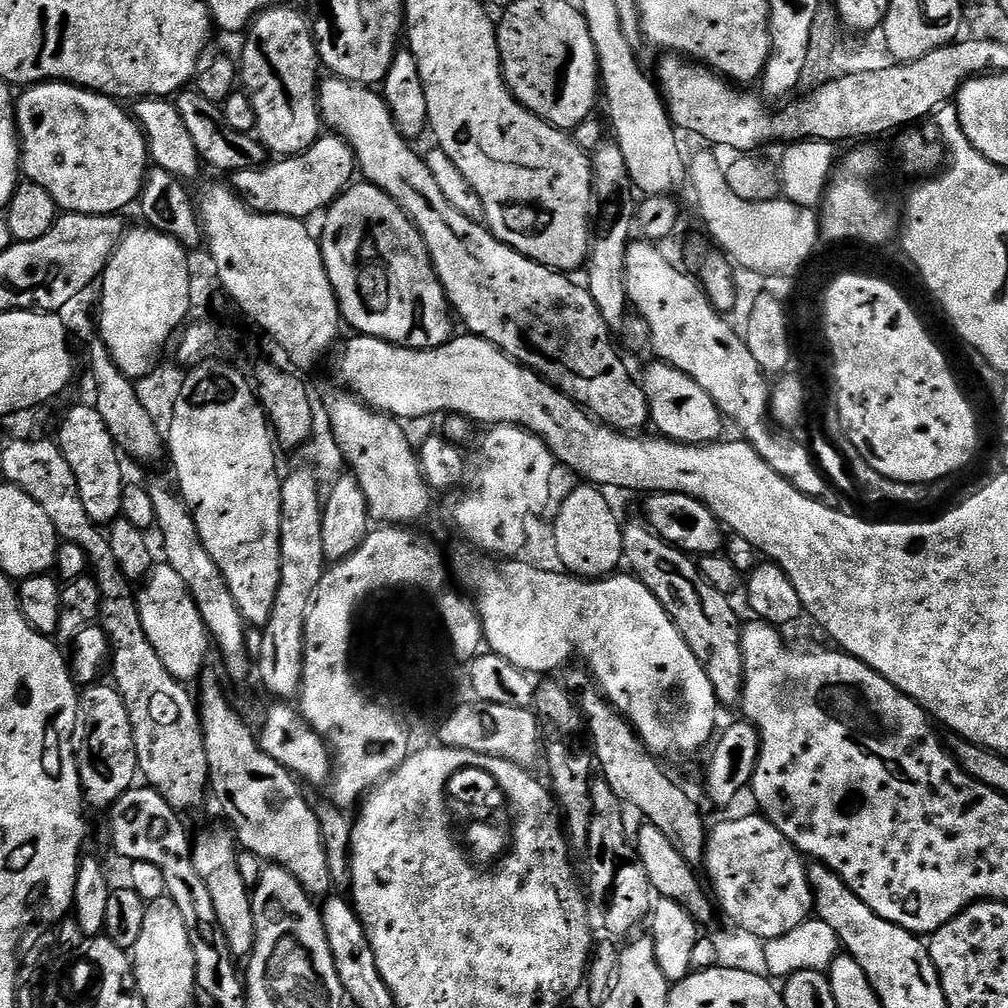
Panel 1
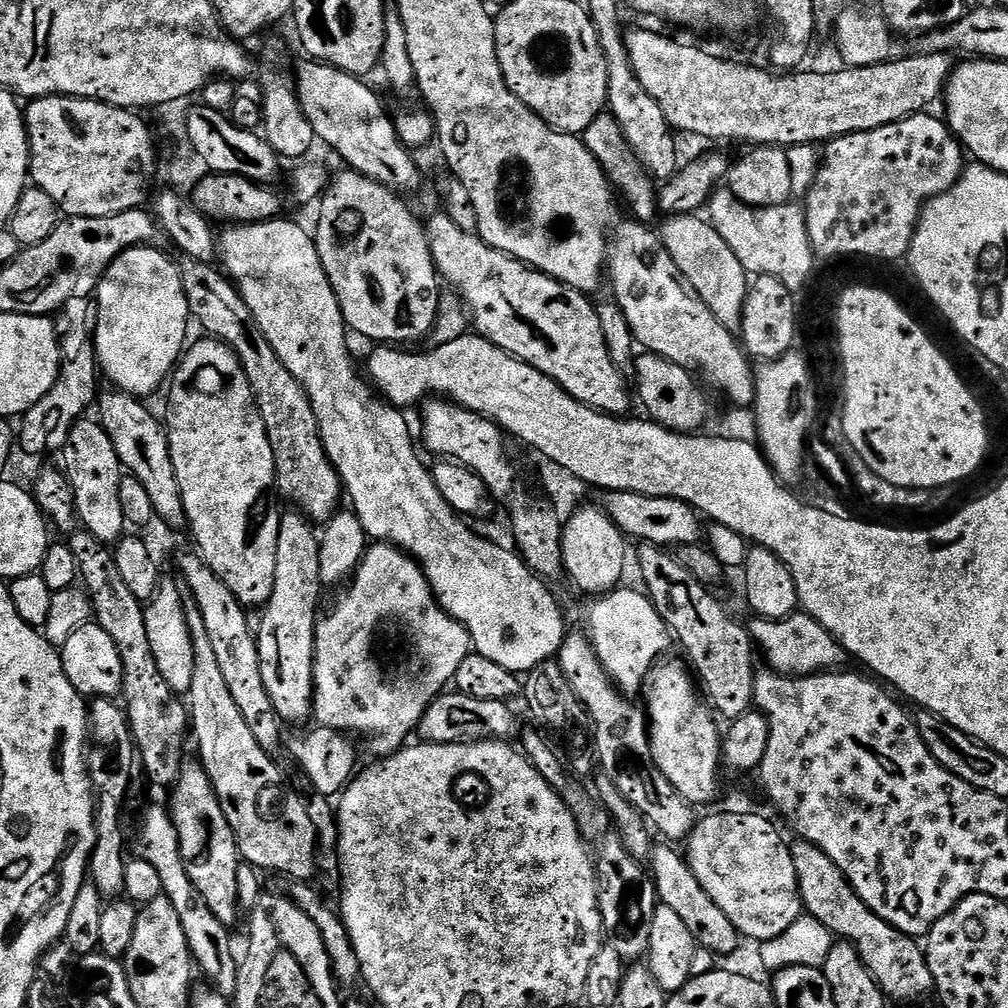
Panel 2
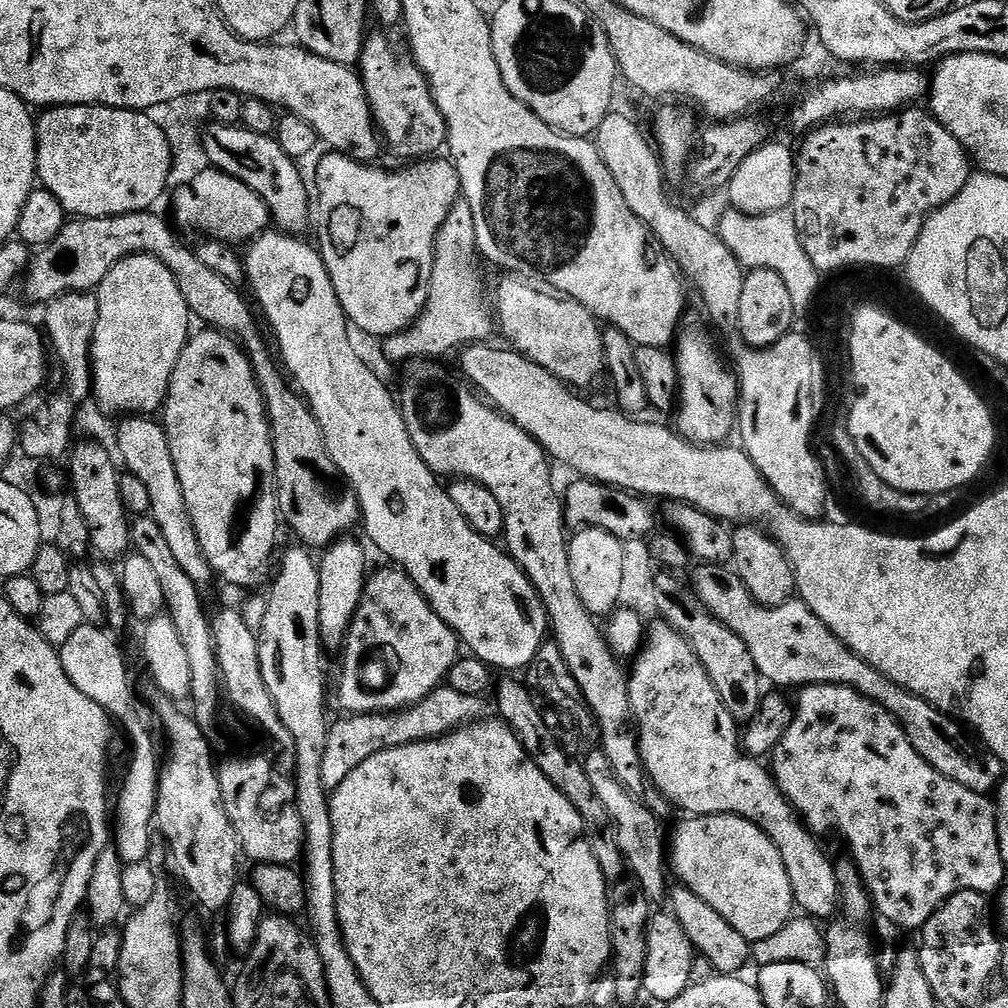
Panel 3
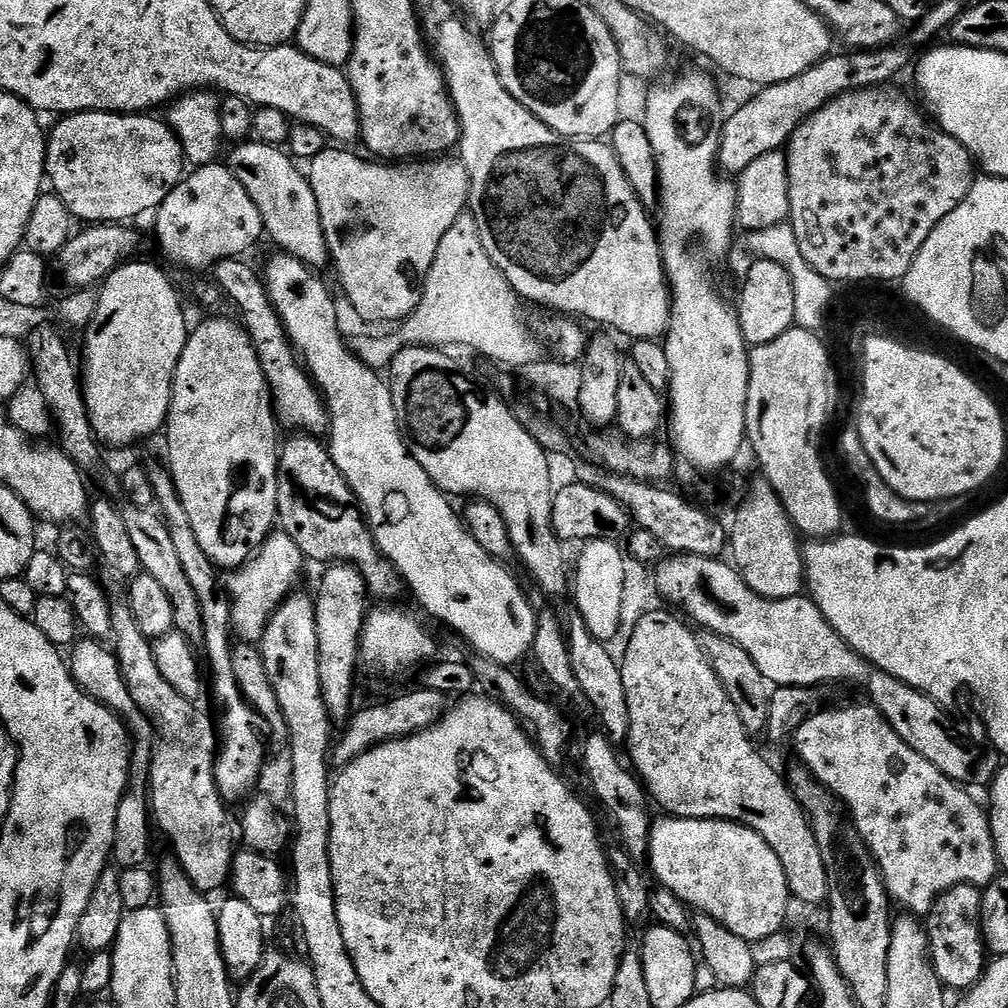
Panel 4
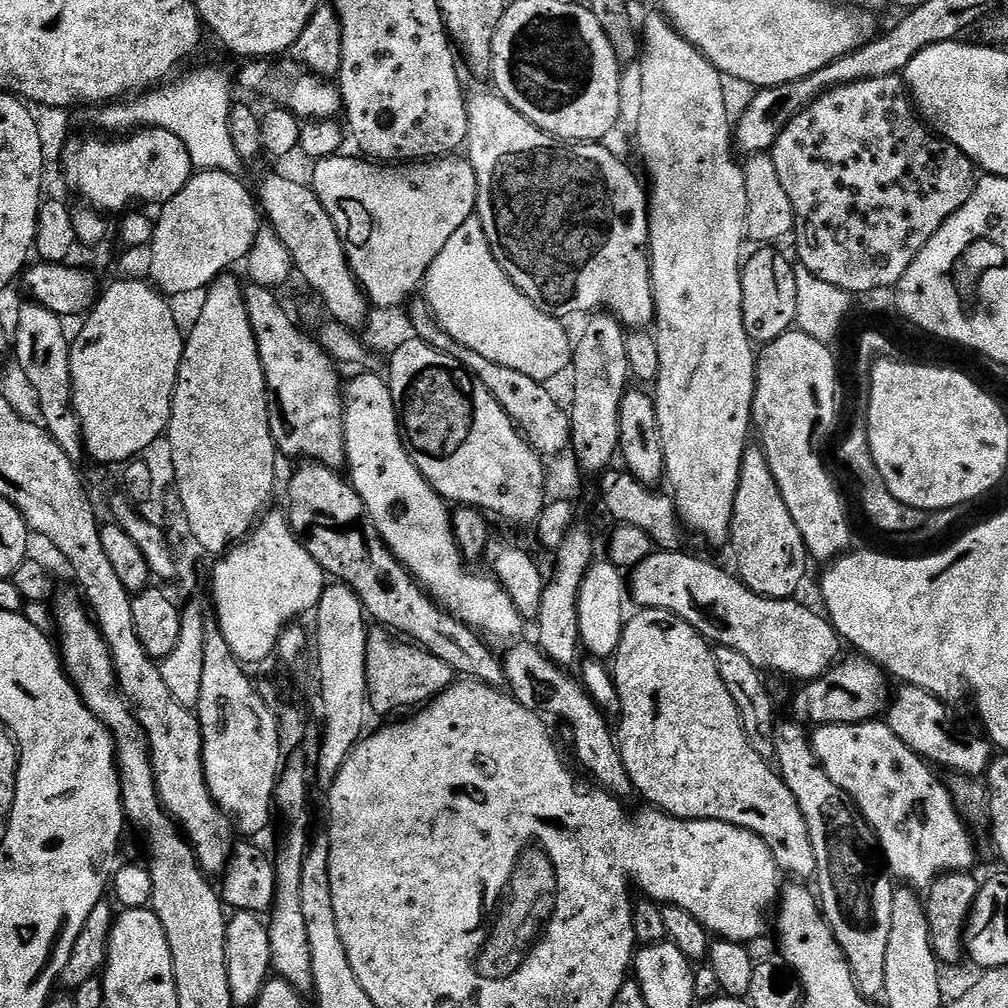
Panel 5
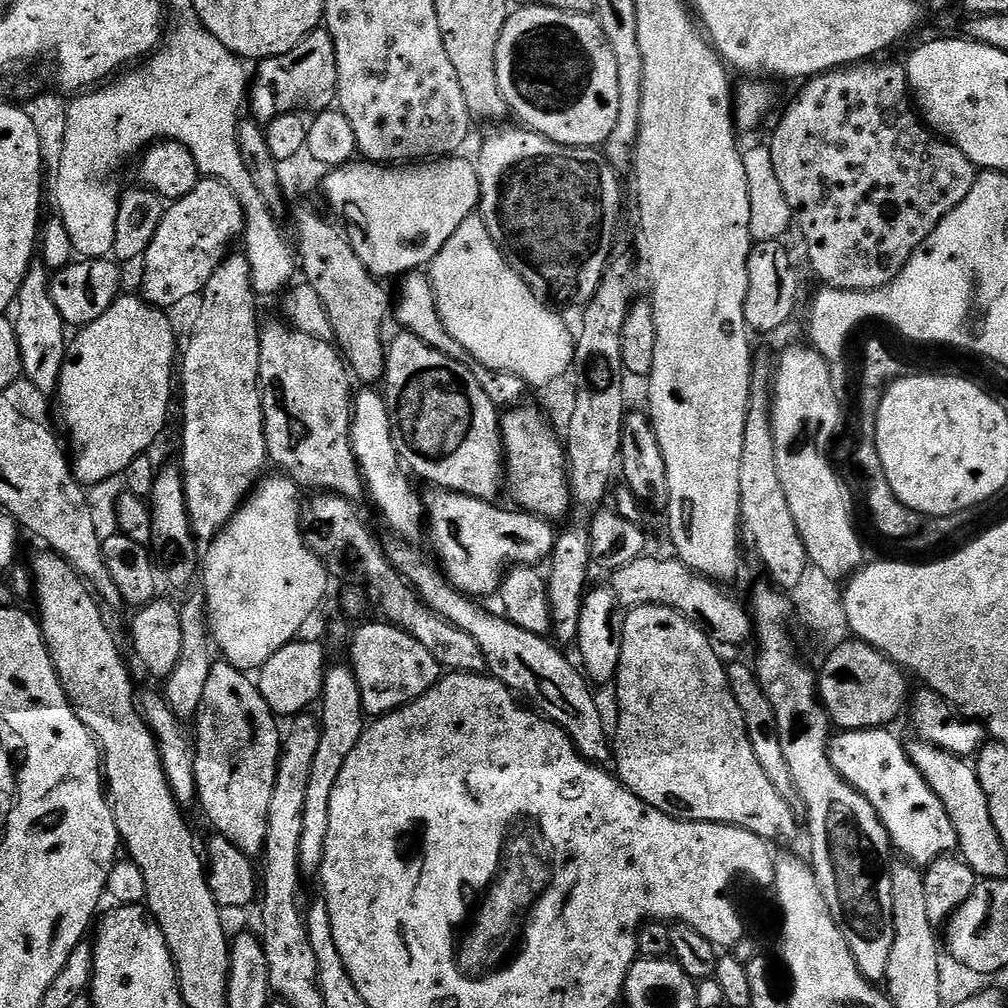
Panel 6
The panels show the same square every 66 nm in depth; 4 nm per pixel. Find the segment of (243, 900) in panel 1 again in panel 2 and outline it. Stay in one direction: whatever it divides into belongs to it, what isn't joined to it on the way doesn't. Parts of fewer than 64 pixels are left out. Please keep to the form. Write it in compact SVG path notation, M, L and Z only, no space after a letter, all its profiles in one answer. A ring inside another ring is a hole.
M199 762L181 764L180 777L171 792L170 811L178 830L180 853L186 866L186 874L190 874L190 882L194 882L198 894L202 894L206 901L206 906L210 906L214 918L218 918L218 922L223 924L235 925L235 920L242 915L238 902L238 866L242 861L234 830L230 830L226 814L222 814L222 806L214 794L206 770Z

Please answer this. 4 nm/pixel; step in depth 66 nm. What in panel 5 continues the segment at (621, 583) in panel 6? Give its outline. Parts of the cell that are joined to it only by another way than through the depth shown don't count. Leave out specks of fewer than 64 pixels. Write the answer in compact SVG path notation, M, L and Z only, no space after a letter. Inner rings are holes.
M653 550L648 557L630 572L630 600L636 603L637 609L657 608L670 610L678 618L682 618L694 630L698 630L705 640L713 645L738 650L738 654L750 658L754 666L769 673L777 672L780 676L793 676L799 682L809 682L819 679L825 672L841 659L840 647L842 641L832 626L827 615L814 609L800 605L794 599L767 600L764 596L754 594L740 581L740 577L711 564L708 560L699 560L691 556L688 550L679 552L662 552Z

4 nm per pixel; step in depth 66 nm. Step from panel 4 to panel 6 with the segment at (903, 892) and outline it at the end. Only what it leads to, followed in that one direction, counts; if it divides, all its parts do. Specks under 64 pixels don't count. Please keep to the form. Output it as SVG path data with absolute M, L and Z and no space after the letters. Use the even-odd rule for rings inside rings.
M884 728L837 731L829 739L828 757L834 770L838 770L840 777L846 782L850 782L850 786L854 786L854 790L858 790L858 794L862 794L862 798L866 798L866 802L870 802L870 806L874 806L882 826L886 826L893 849L899 855L901 852L904 855L901 857L907 863L927 866L933 864L938 858L957 851L954 822L950 822L950 814L946 814L946 806L942 806L938 794L934 794L934 790L930 790L930 786L926 786L926 778L922 778L922 774L918 774L918 766L914 766L914 762L910 762L907 747L902 740L900 744L899 738L890 731L892 730Z

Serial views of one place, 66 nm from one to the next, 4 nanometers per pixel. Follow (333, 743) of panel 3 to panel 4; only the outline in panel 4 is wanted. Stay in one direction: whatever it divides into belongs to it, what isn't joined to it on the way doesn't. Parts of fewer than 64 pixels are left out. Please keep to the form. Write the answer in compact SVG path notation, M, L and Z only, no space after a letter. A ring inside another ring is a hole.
M423 686L417 687L414 692L404 692L401 696L396 696L393 700L388 700L385 704L372 704L369 708L364 708L355 713L343 725L344 734L335 741L330 752L330 760L337 769L342 769L354 758L366 754L371 748L376 748L380 744L385 744L388 740L401 740L407 736L413 736L419 732L433 728L439 720L444 719L444 713L450 707L449 697L444 696L438 690L430 690Z

